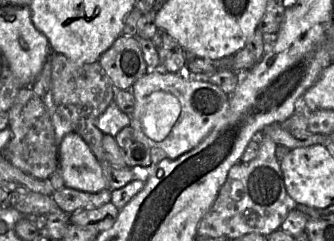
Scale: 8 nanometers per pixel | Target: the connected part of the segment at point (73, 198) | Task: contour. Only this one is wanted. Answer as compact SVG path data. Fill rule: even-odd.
M63 187L52 193L52 198L59 208L71 215L83 208L95 208L110 202L111 191L87 192L74 188Z

